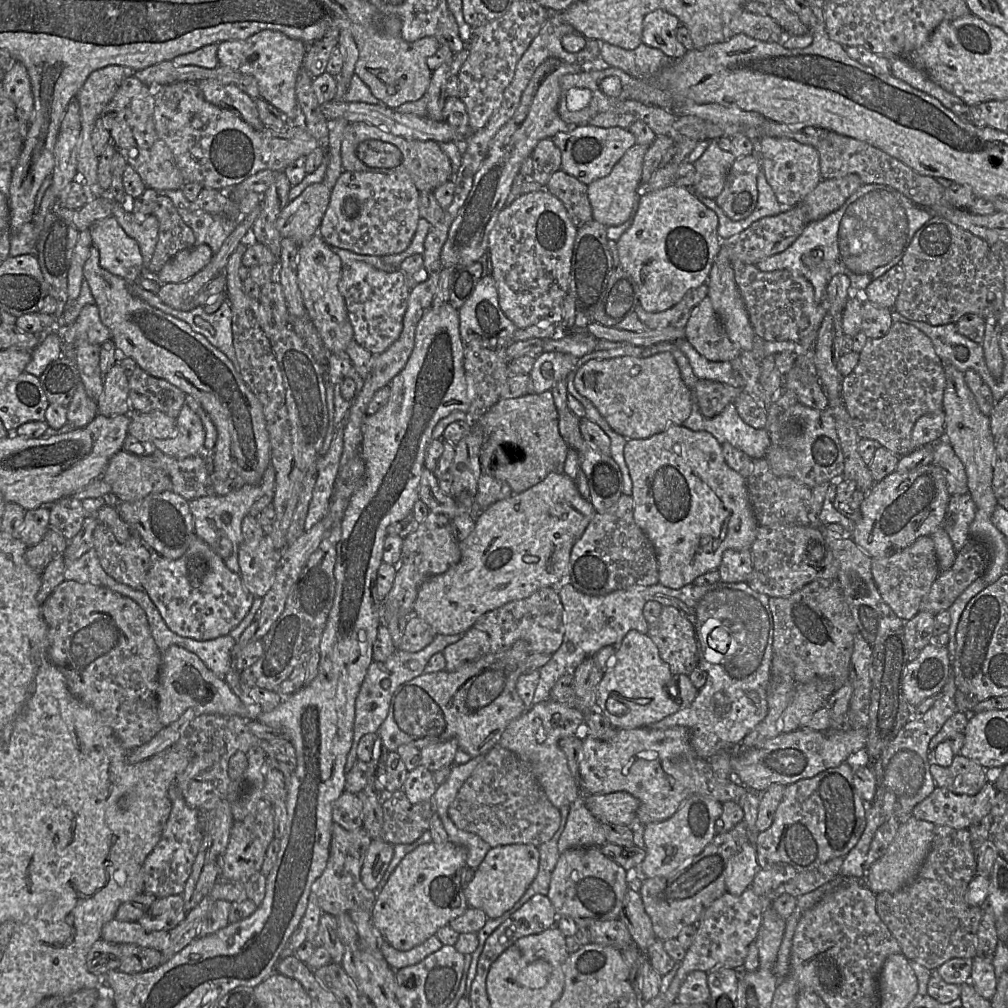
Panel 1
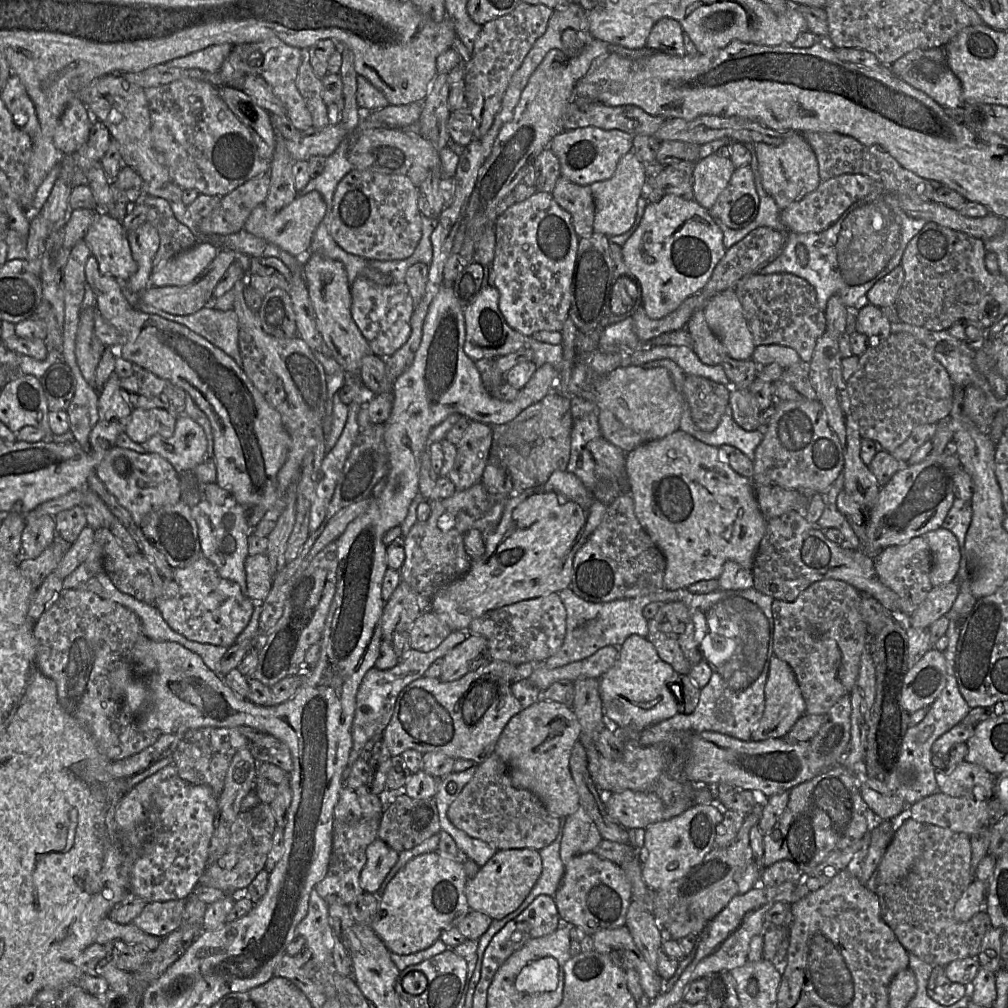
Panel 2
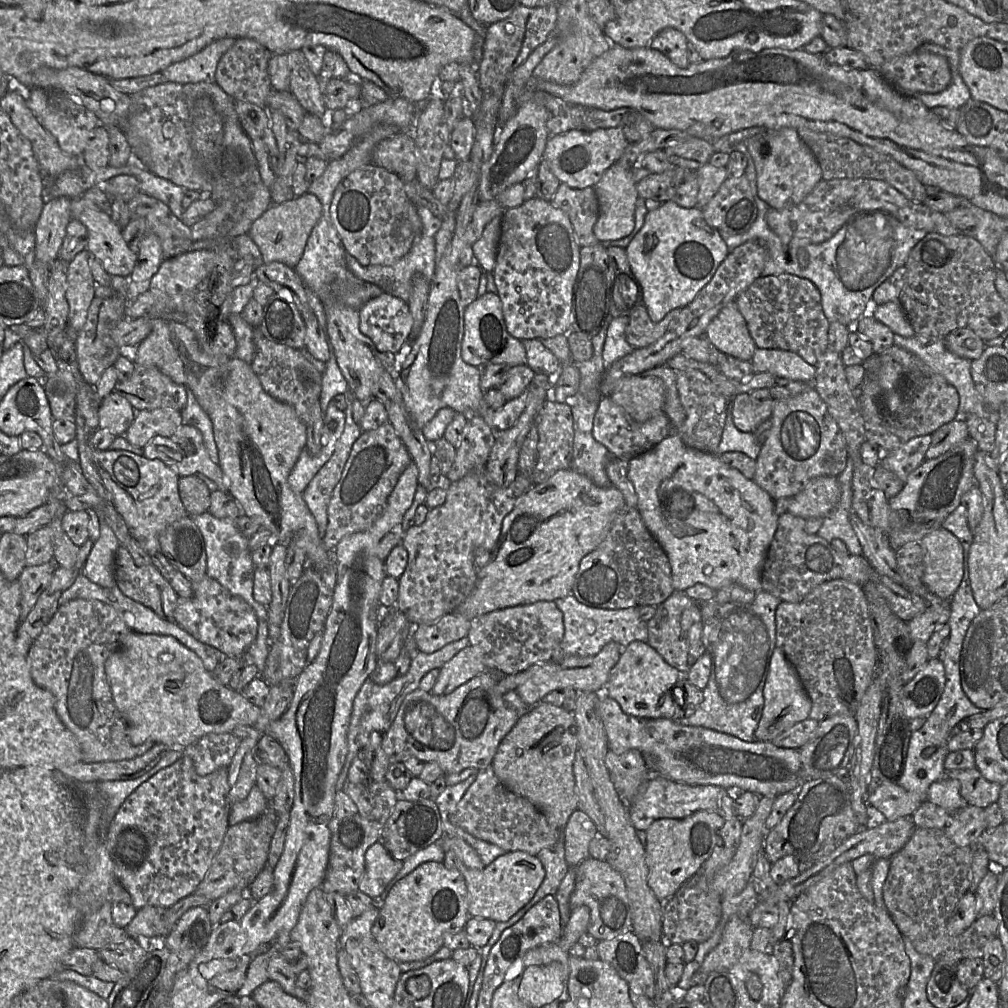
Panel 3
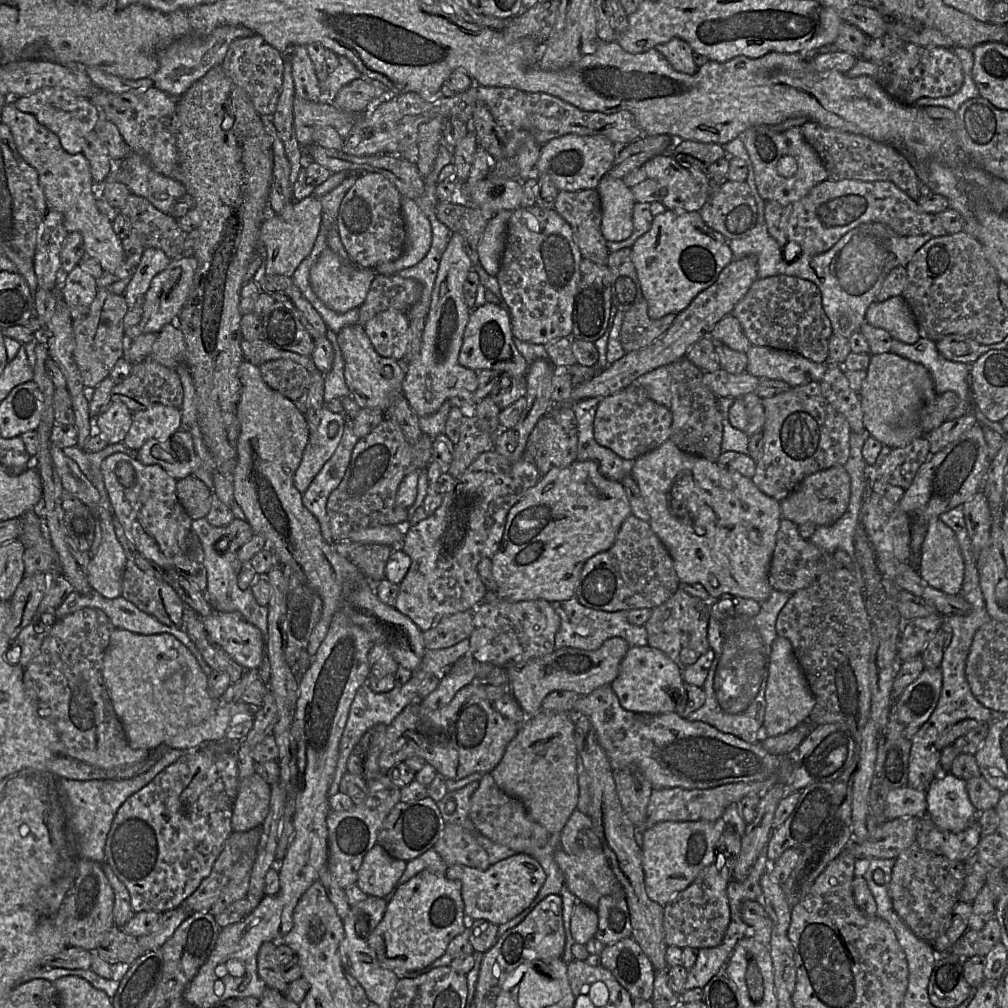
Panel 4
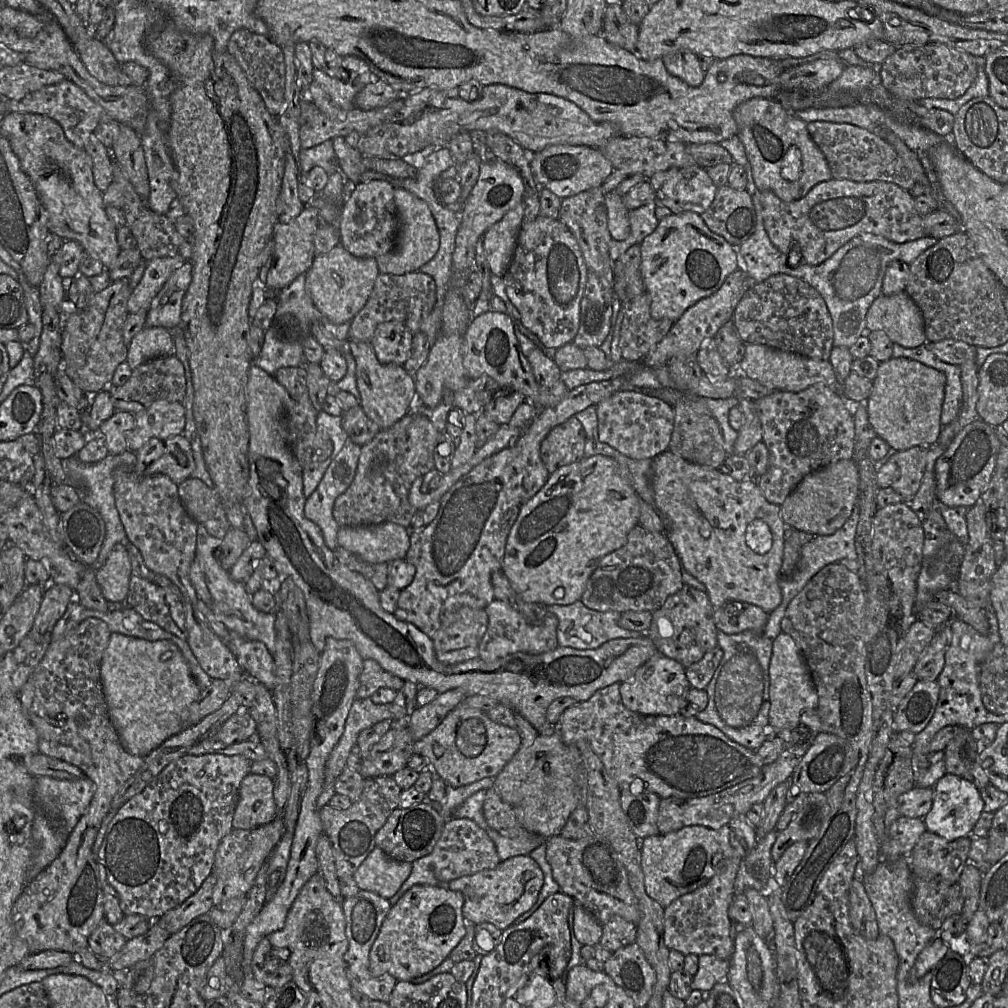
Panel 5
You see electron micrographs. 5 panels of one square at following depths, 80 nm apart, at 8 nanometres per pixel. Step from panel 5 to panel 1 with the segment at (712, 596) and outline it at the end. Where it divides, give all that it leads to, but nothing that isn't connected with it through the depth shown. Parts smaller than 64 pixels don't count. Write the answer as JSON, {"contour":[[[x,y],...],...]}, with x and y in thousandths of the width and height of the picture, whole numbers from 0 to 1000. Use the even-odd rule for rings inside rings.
{"contour":[[[678,422],[666,423],[661,428],[650,431],[641,436],[624,436],[619,444],[619,453],[627,475],[627,494],[629,497],[629,515],[632,521],[647,538],[653,555],[654,576],[657,580],[674,584],[699,568],[712,564],[715,560],[718,547],[721,545],[740,546],[744,545],[753,523],[743,497],[740,474],[725,465],[718,456],[715,440],[700,428],[687,428]]]}

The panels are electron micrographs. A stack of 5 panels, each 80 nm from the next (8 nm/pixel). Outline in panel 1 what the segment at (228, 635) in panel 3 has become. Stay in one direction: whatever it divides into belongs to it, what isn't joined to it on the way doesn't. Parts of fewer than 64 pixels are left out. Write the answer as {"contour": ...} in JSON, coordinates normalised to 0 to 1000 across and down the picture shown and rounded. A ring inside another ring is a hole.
{"contour":[[[194,530],[191,531],[183,551],[175,556],[151,548],[151,560],[142,578],[142,584],[147,588],[169,625],[196,636],[226,630],[242,614],[253,593],[242,583],[239,571],[228,566],[220,554]]]}

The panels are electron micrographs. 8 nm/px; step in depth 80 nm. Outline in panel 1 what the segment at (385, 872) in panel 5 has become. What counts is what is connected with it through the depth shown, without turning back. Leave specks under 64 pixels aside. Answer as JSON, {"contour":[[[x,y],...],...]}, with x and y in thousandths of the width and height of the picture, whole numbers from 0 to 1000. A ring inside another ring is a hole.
{"contour":[[[379,832],[369,833],[364,841],[357,871],[361,879],[371,884],[379,872],[391,847],[390,838]]]}

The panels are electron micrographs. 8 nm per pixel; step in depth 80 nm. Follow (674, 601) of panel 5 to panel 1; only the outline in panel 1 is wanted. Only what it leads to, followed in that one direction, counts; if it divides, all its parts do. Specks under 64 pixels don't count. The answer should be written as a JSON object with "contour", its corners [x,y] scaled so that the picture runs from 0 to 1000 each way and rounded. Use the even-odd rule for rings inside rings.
{"contour":[[[658,601],[652,615],[644,619],[643,630],[667,670],[685,670],[692,662],[693,640],[689,621],[671,602]]]}

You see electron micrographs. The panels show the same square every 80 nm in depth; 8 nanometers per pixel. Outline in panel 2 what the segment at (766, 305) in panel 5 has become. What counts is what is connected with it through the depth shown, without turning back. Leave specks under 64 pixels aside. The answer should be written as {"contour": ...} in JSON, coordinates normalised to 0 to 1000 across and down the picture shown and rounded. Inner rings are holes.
{"contour":[[[749,271],[737,276],[729,285],[749,343],[777,342],[787,345],[802,361],[810,339],[819,328],[818,310],[811,303],[810,289],[799,277],[785,271]]]}

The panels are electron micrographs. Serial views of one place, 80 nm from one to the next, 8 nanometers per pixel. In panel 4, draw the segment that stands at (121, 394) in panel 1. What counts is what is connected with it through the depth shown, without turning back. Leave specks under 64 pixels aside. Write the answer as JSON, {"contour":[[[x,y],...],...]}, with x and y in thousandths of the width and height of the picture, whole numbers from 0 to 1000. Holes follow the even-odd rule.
{"contour":[[[110,398],[107,405],[93,416],[93,426],[101,431],[108,440],[120,439],[129,425],[132,417],[132,409],[120,398]]]}

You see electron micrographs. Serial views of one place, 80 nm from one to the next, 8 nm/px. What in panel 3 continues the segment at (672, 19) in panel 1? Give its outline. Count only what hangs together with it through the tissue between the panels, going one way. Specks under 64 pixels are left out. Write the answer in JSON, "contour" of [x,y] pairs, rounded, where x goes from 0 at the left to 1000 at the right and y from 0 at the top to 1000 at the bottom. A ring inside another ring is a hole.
{"contour":[[[662,27],[647,39],[644,47],[658,53],[674,67],[681,67],[685,63],[682,44],[683,40],[676,31]]]}

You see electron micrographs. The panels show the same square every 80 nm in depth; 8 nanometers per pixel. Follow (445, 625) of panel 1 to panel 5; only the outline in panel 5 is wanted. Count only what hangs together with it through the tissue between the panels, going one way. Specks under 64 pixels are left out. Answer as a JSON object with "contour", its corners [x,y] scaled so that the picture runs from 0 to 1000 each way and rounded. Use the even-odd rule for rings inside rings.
{"contour":[[[589,451],[558,462],[546,470],[541,481],[516,505],[503,533],[497,566],[517,593],[539,601],[565,600],[576,594],[583,574],[600,551],[618,543],[623,529],[634,521],[635,493],[617,473],[613,458]]]}

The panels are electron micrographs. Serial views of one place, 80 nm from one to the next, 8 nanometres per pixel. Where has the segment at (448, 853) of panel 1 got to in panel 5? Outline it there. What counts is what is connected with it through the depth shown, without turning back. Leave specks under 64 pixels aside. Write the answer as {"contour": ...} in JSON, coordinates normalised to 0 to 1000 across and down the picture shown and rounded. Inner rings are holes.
{"contour":[[[411,878],[388,899],[367,942],[366,960],[370,968],[387,966],[394,973],[409,971],[432,961],[462,926],[458,909],[458,886],[444,881]]]}

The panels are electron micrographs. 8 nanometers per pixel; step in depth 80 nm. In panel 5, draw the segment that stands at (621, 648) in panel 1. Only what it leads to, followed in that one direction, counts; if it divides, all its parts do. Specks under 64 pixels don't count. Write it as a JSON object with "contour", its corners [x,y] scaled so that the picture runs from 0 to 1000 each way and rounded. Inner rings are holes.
{"contour":[[[651,649],[634,662],[628,671],[615,679],[615,689],[619,700],[638,709],[673,709],[682,686],[686,683],[680,663],[658,649]]]}

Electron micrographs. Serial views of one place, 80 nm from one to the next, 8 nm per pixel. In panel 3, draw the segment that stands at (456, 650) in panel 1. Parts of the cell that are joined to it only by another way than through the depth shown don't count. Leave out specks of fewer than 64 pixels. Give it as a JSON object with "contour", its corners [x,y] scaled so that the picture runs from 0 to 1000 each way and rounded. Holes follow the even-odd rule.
{"contour":[[[466,639],[440,659],[428,687],[434,690],[444,689],[481,665],[477,644]]]}

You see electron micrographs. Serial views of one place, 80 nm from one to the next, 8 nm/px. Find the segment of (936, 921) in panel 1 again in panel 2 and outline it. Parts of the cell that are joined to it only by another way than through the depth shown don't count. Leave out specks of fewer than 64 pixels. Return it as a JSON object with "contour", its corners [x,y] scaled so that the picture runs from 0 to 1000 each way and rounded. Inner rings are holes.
{"contour":[[[917,817],[914,824],[916,841],[912,851],[901,867],[891,875],[873,877],[869,880],[874,910],[886,923],[892,935],[901,945],[909,947],[927,958],[938,958],[956,950],[969,950],[976,928],[984,921],[977,903],[968,906],[962,913],[951,915],[946,910],[946,899],[962,876],[968,872],[963,859],[962,831],[957,826],[945,825],[930,818]]]}

